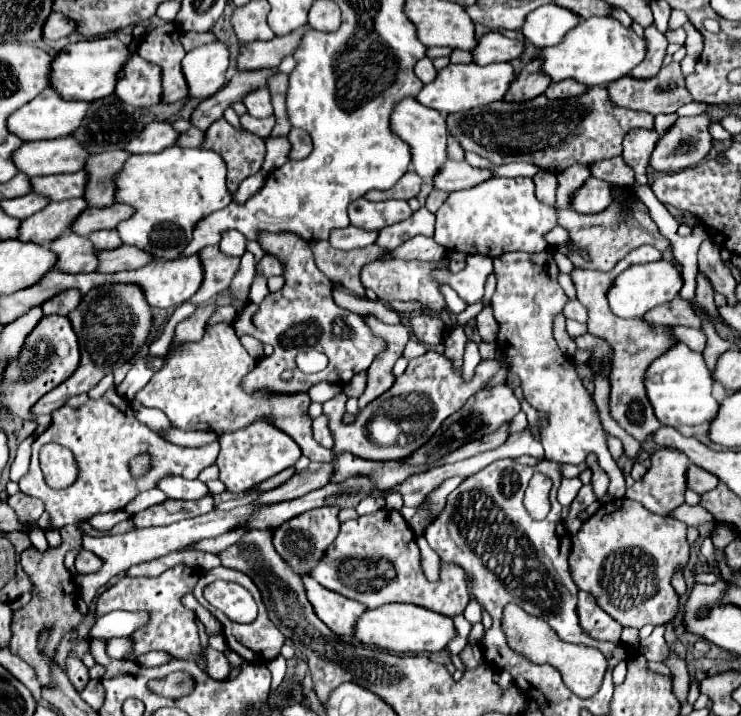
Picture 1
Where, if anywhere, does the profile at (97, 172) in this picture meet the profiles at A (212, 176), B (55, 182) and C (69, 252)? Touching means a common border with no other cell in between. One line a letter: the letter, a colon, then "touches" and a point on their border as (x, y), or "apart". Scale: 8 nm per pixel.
A: touches (117, 176)
B: touches (87, 182)
C: apart

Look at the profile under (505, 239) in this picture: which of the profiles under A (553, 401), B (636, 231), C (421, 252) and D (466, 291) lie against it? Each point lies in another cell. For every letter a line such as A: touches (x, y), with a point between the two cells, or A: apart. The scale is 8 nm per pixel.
A: touches (520, 250)
B: touches (557, 216)
C: touches (440, 244)
D: touches (480, 253)

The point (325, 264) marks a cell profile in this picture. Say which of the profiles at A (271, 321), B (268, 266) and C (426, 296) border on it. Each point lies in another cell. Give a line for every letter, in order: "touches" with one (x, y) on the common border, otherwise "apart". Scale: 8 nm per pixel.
A: touches (317, 267)
B: apart
C: touches (360, 272)

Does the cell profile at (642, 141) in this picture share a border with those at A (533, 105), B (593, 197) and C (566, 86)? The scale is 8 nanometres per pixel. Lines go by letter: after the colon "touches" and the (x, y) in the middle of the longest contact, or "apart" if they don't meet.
A: touches (629, 132)
B: apart
C: apart

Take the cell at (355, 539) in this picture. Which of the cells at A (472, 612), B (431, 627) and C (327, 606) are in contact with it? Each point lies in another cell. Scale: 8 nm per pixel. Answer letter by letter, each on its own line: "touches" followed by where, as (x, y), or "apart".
A: touches (466, 605)
B: touches (412, 604)
C: touches (338, 592)

